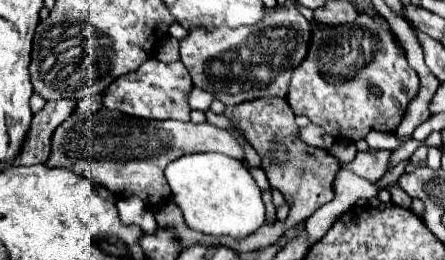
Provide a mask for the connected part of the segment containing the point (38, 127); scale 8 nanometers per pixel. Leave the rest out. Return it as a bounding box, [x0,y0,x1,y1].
[16,101,76,165]

